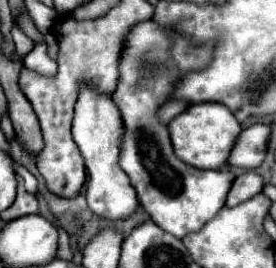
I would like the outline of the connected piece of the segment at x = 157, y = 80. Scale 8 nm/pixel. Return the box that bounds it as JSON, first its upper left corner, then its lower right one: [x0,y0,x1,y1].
[112,21,236,239]

